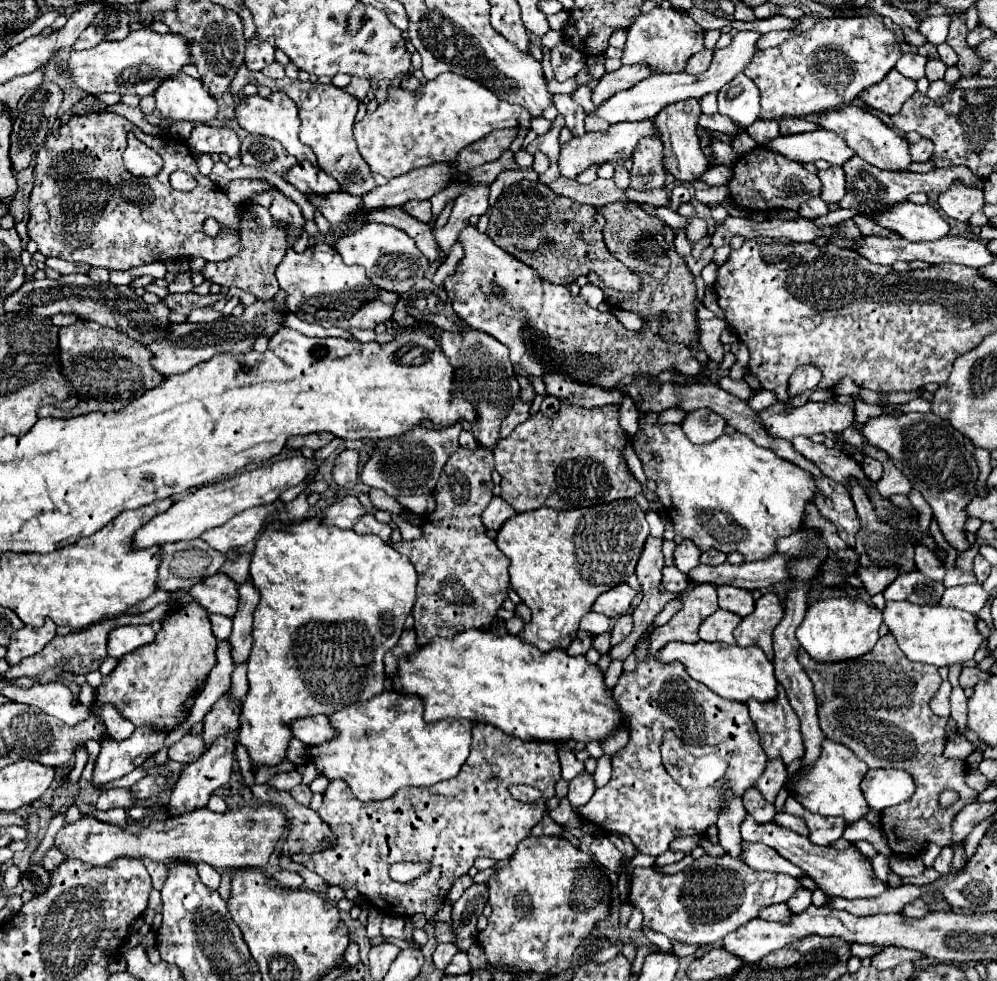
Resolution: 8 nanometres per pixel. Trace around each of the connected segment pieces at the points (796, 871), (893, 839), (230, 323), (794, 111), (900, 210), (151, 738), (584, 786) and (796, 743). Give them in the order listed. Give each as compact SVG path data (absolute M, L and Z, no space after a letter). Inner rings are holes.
M744 842L744 862L756 872L782 872L782 874L790 874L796 878L804 876L800 868L784 860L774 848L768 848L766 844Z
M892 634L882 636L870 652L854 660L816 662L812 656L808 656L808 652L804 652L804 648L798 650L798 660L814 684L820 728L824 730L826 738L830 738L832 742L840 742L848 746L850 750L854 750L854 754L860 760L864 760L868 768L900 768L912 774L916 782L916 792L910 800L882 812L882 828L884 828L884 834L888 838L888 846L892 848L892 852L894 854L918 854L926 842L934 842L942 848L948 846L948 836L950 836L948 828L956 812L960 812L964 804L974 802L978 792L968 788L964 782L966 762L948 760L942 756L942 750L946 744L946 738L944 738L946 718L936 716L928 706L930 698L936 694L938 686L942 684L942 678L938 676L938 668L930 664L922 664L922 662L908 662L908 658L904 656L904 652L900 652L896 638ZM944 790L958 792L958 800L948 808L942 808L938 802Z
M278 290L278 294L270 300L256 300L254 304L246 306L242 316L222 316L216 322L210 324L172 324L172 336L168 336L168 340L156 340L156 344L148 344L148 348L152 350L154 358L152 358L152 366L164 374L178 374L178 372L186 372L192 366L206 362L210 358L214 358L216 354L246 354L252 350L256 338L264 336L264 338L272 338L282 326L284 326L284 318L286 318L286 292Z
M870 12L868 16L852 16L852 18L824 18L816 22L810 30L806 30L802 36L782 42L776 48L768 48L764 52L758 52L752 58L752 64L744 70L748 78L754 80L754 84L760 90L760 120L780 120L784 116L810 116L820 114L824 110L836 108L840 104L852 102L864 88L878 84L898 62L902 56L898 38L894 30L886 28L882 22L882 16L876 12Z
M908 200L876 216L876 222L888 230L898 232L902 238L912 242L940 240L950 232L948 222L940 216L940 212L934 206L914 204Z
M136 728L134 734L122 742L104 738L94 764L92 784L108 784L130 774L134 768L142 766L150 754L156 754L162 748L164 738L166 732L156 732L152 728Z
M588 774L588 776L580 776L580 780L572 780L572 782L570 782L568 800L570 800L570 806L572 806L572 810L574 810L576 816L580 816L578 810L582 808L582 804L586 804L586 802L592 798L594 790L596 790L596 788L594 788L592 774Z
M778 686L778 698L772 700L772 704L760 704L756 700L748 700L746 704L750 708L750 718L756 722L762 748L770 760L782 758L788 766L804 756L800 720L788 704L782 686Z

